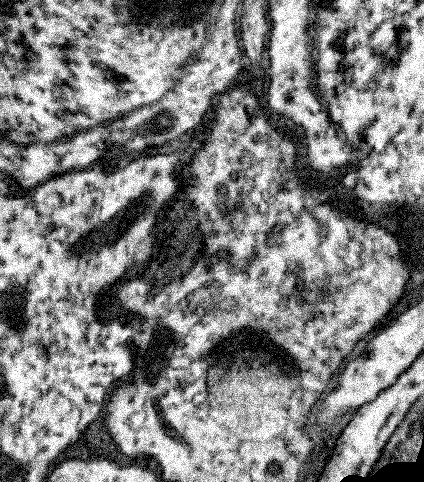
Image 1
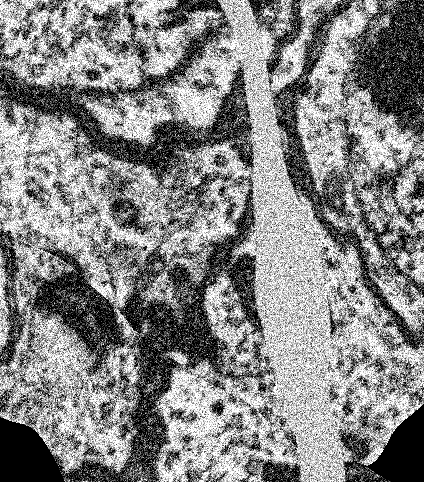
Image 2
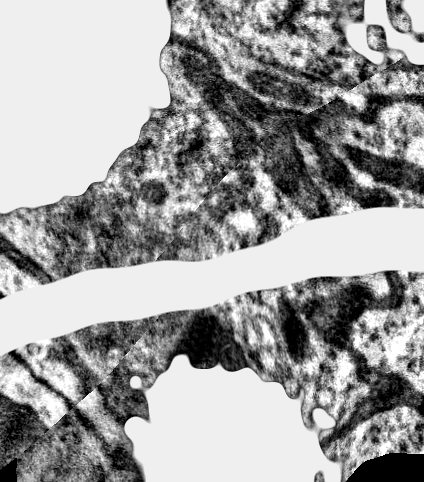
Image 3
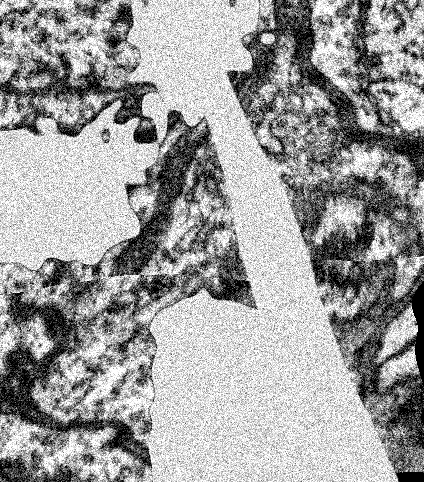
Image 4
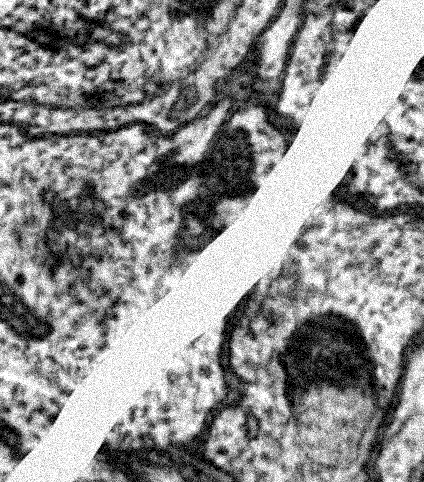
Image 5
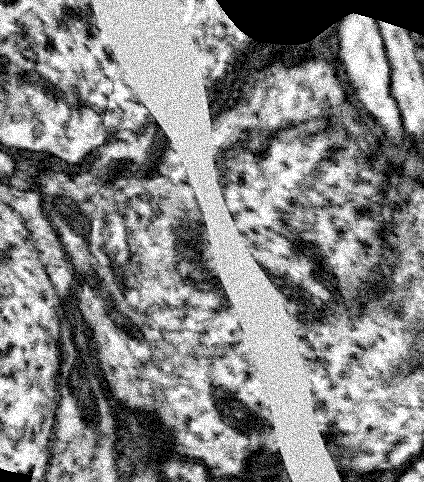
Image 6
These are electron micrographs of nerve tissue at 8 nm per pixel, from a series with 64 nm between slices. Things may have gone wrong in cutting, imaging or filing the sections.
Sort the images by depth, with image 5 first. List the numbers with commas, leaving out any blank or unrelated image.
5, 2, 1, 3, 4, 6

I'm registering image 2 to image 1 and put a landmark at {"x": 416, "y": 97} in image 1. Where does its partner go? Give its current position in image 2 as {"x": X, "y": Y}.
{"x": 66, "y": 14}

